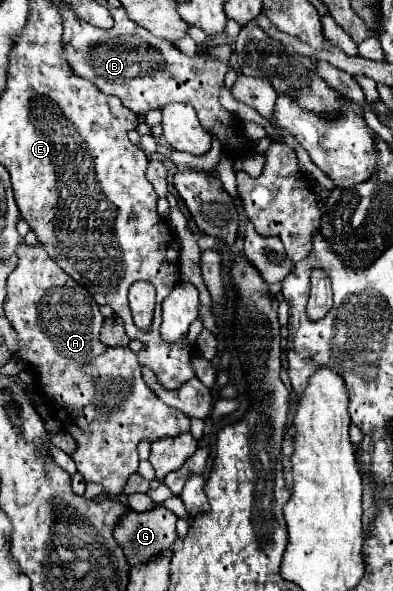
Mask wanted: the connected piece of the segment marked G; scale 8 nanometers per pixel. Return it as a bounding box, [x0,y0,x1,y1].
[115,505,177,565]

